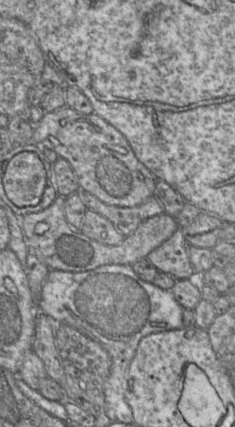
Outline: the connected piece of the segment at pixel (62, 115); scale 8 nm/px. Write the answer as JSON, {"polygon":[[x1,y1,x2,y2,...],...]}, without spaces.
{"polygon":[[67,105,46,112,34,126,32,142,49,142,59,157,66,159,79,183,79,190,96,196,102,202,118,207,134,207,154,196,157,178,141,163,126,137,95,113,82,114]]}

